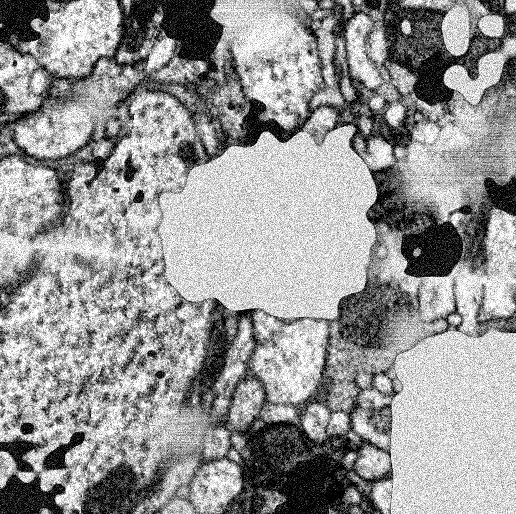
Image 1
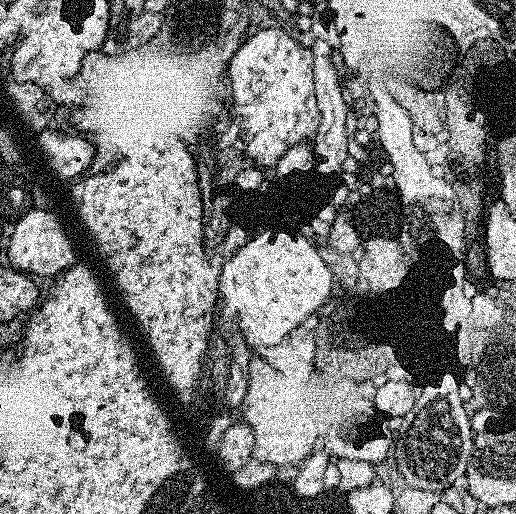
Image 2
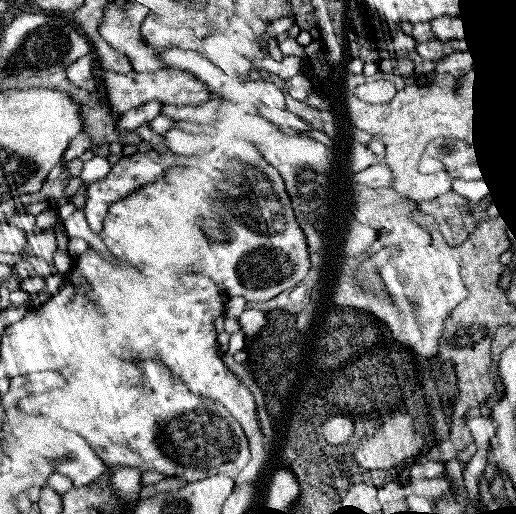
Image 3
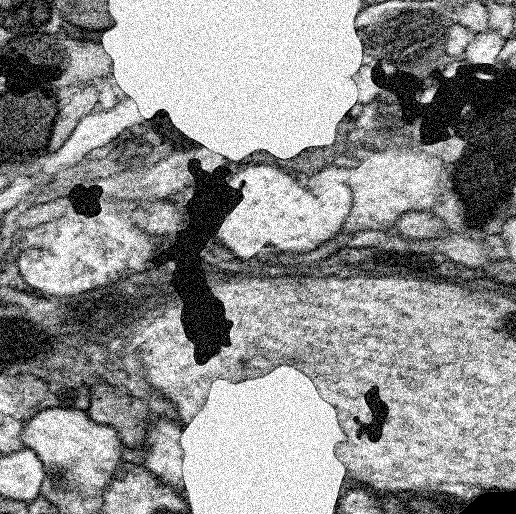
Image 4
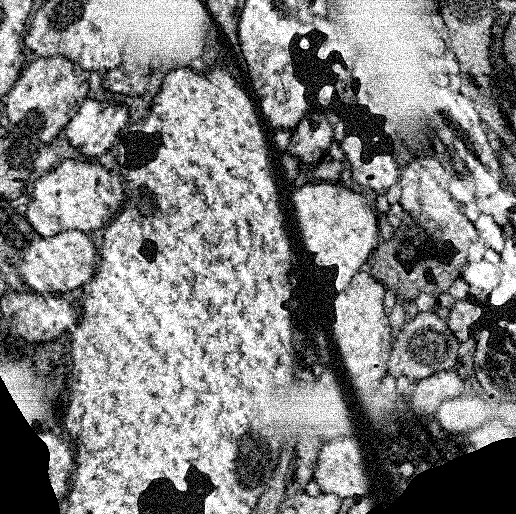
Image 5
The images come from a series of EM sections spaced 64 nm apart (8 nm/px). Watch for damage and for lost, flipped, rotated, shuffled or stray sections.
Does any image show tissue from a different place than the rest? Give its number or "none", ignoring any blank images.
3

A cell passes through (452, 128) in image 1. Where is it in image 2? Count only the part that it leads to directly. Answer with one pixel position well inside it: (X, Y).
(437, 157)

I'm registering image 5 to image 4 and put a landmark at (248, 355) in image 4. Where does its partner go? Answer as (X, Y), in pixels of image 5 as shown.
(204, 188)

